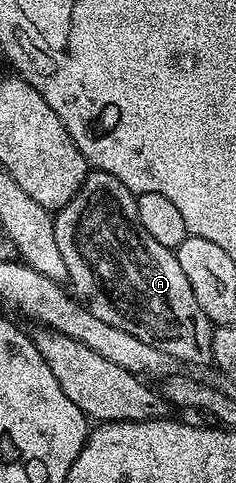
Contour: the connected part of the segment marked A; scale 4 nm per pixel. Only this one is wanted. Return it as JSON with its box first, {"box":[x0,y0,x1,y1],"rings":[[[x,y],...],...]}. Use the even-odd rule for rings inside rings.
{"box":[53,171,215,366],"rings":[[[90,171],[71,202],[56,209],[53,225],[59,254],[63,254],[65,264],[71,265],[71,284],[81,291],[81,303],[91,310],[91,314],[95,314],[95,318],[99,318],[99,322],[127,330],[127,334],[163,350],[174,361],[207,366],[213,364],[211,333],[215,326],[199,307],[195,293],[191,290],[191,282],[187,282],[187,274],[183,274],[179,267],[176,251],[159,246],[159,242],[155,242],[155,238],[143,230],[137,213],[137,196],[127,190],[127,186],[123,186],[115,174]],[[73,244],[77,244],[78,254],[85,260],[73,261]]]}

